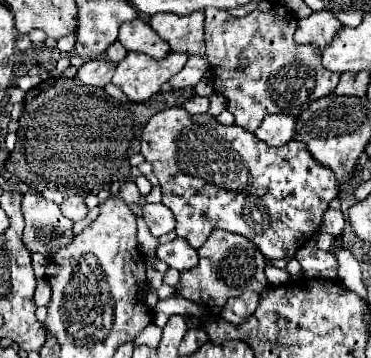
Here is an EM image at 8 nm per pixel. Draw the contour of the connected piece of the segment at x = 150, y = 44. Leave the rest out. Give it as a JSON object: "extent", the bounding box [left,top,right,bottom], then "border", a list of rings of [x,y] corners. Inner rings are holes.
{"extent":[118,17,170,59],"border":[[[140,17],[134,21],[126,21],[120,25],[118,41],[128,49],[136,53],[146,53],[154,59],[162,59],[170,53],[170,47],[164,39],[156,35],[156,31]]]}

